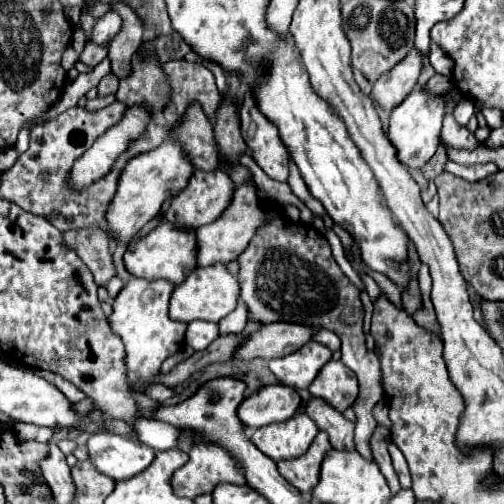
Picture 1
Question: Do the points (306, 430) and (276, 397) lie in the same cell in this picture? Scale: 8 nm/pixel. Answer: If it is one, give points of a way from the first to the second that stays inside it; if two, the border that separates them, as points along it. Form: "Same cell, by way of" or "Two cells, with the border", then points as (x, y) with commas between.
Two cells, with the border (257, 428), (268, 426), (269, 424), (274, 424), (277, 422), (285, 422), (285, 420), (293, 418), (293, 416), (296, 416), (300, 412)

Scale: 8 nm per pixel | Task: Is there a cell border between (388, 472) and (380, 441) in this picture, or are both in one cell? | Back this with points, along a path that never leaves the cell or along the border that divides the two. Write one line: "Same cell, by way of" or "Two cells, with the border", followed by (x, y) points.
Same cell, by way of (384, 457)

